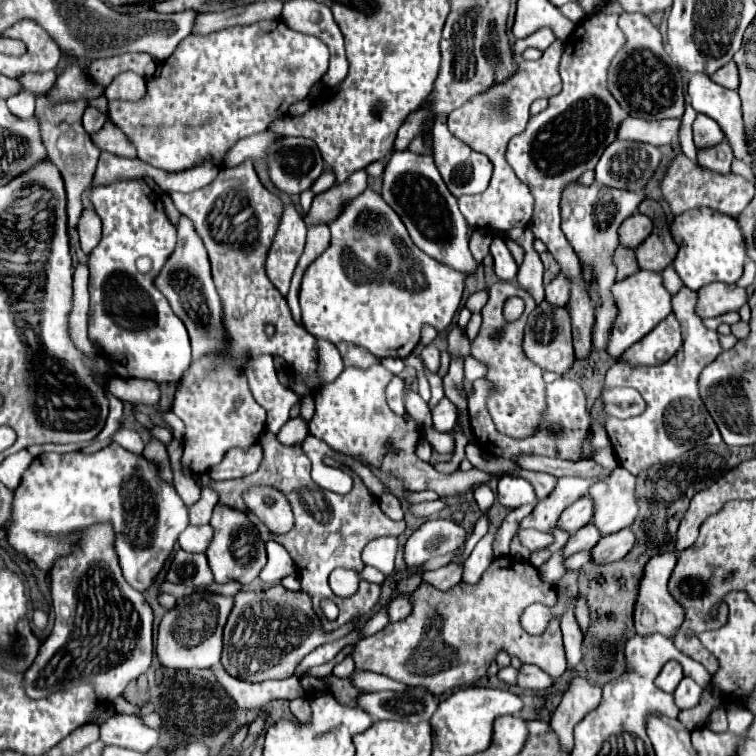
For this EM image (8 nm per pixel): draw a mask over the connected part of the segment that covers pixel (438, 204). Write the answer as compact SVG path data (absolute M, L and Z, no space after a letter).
M409 150L395 152L387 162L383 170L383 200L399 214L403 224L409 230L411 240L429 256L435 260L447 262L449 266L473 274L477 268L477 262L471 256L471 250L467 246L469 240L469 228L467 220L457 208L457 198L447 190L443 178L439 176L439 170L433 162L433 156L427 154L413 154Z

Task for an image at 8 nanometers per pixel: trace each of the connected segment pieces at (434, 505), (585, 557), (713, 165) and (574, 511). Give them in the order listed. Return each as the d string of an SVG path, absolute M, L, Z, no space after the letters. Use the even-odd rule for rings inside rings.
M439 498L439 500L433 500L433 502L419 502L419 504L411 506L409 510L411 510L413 514L421 516L421 518L429 518L429 516L433 516L435 512L439 512L439 510L443 510L443 508L447 508L447 502Z
M583 551L569 556L569 558L565 560L564 565L566 570L578 570L579 568L589 563L590 561L591 561L590 551Z
M723 140L715 146L697 150L697 162L701 166L707 166L709 170L715 170L721 174L731 170L731 160L733 160L733 152L731 152L731 146L727 140Z
M583 496L581 500L577 500L575 504L571 504L567 510L563 510L563 514L559 516L557 522L557 530L563 530L567 534L575 534L579 528L583 528L585 524L589 524L591 520L591 498Z

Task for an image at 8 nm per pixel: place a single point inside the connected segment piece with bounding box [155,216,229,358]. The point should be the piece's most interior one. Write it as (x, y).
(185, 280)

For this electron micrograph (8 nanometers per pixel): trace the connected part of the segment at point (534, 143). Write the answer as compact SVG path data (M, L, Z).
M597 12L595 16L577 24L575 32L565 44L565 52L559 66L563 90L557 96L549 98L549 106L543 112L529 118L527 128L519 136L511 138L507 148L507 162L515 172L525 172L525 182L535 198L529 228L535 238L547 244L547 250L559 260L561 270L571 280L569 310L573 320L573 344L575 356L581 360L589 358L593 350L591 332L595 324L595 310L583 290L579 258L559 228L559 198L567 182L573 182L585 170L595 168L605 146L615 140L615 130L619 122L627 118L627 112L615 102L615 98L607 90L607 66L611 64L611 58L617 54L619 46L623 46L623 32L617 26L615 14L607 16Z

